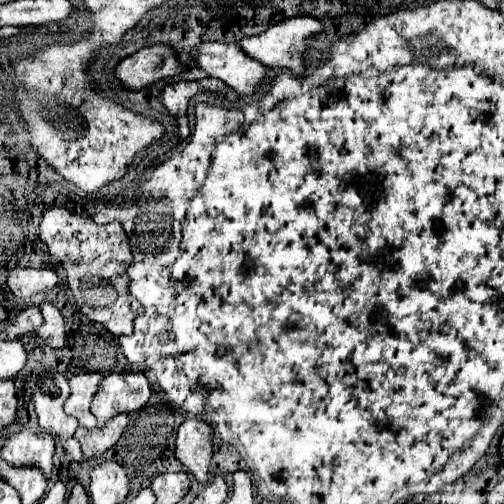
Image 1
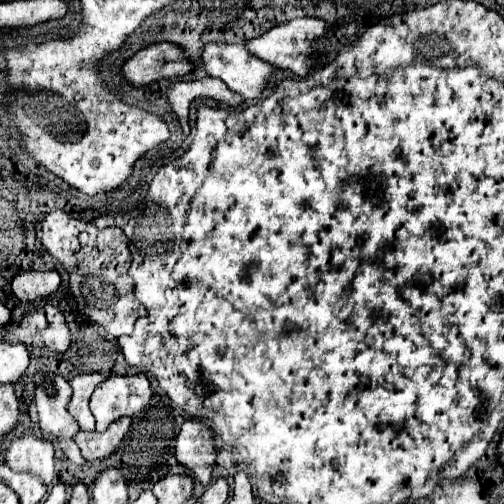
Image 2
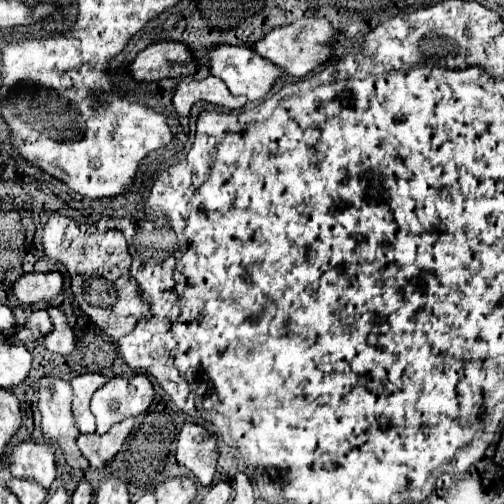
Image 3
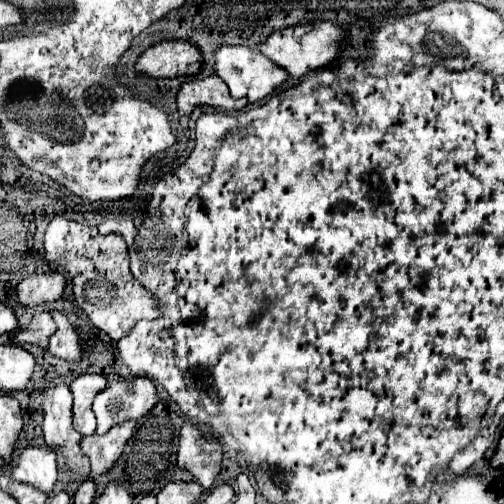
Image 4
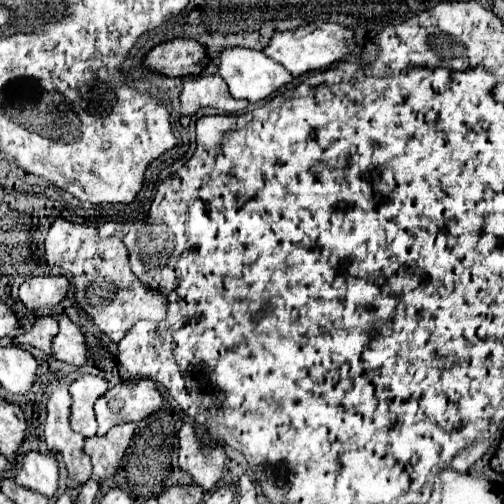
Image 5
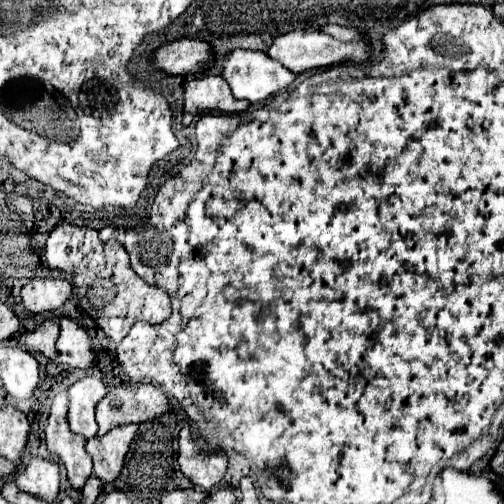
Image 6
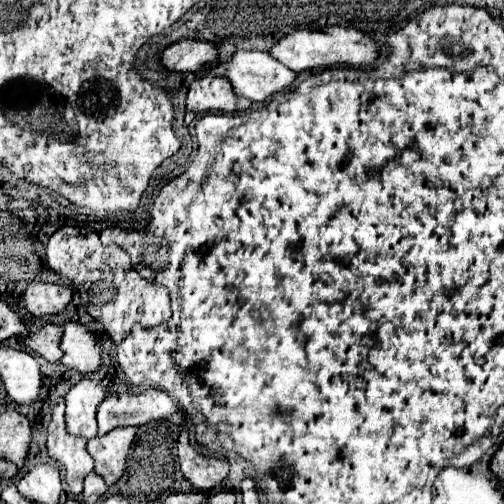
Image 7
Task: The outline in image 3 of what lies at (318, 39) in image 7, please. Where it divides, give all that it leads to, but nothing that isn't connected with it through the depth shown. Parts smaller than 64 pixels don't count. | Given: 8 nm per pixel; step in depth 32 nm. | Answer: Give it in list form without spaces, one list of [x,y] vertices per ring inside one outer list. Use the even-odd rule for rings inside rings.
[[[300,18],[292,24],[270,30],[264,38],[250,44],[250,48],[256,50],[256,54],[270,60],[272,64],[276,64],[280,70],[284,70],[296,78],[304,78],[310,70],[314,70],[316,66],[320,66],[322,62],[326,62],[332,56],[330,42],[336,36],[336,32],[338,30],[334,30],[332,24],[324,18]]]

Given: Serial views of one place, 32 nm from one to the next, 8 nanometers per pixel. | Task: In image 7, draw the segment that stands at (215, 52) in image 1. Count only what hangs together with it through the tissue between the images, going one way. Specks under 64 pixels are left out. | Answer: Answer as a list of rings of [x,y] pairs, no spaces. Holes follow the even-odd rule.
[[[238,50],[228,62],[226,78],[232,84],[236,96],[248,98],[252,102],[262,102],[290,86],[296,78],[296,72],[288,70],[268,52]]]

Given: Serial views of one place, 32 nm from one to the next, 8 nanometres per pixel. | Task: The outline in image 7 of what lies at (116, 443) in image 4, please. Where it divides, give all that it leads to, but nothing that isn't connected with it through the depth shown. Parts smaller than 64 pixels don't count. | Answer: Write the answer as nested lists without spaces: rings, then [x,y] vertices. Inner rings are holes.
[[[120,426],[110,430],[106,436],[88,440],[88,452],[94,458],[94,472],[102,476],[106,484],[112,486],[122,476],[126,454],[136,430],[136,426]]]

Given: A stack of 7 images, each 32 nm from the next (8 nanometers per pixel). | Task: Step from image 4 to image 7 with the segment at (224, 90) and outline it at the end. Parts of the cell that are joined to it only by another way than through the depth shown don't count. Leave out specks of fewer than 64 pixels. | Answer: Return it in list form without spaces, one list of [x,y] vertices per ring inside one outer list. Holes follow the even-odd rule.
[[[204,76],[188,86],[186,94],[186,110],[198,114],[206,110],[220,110],[220,112],[244,112],[252,106],[250,100],[238,98],[232,92],[232,86],[226,78],[218,76]]]

